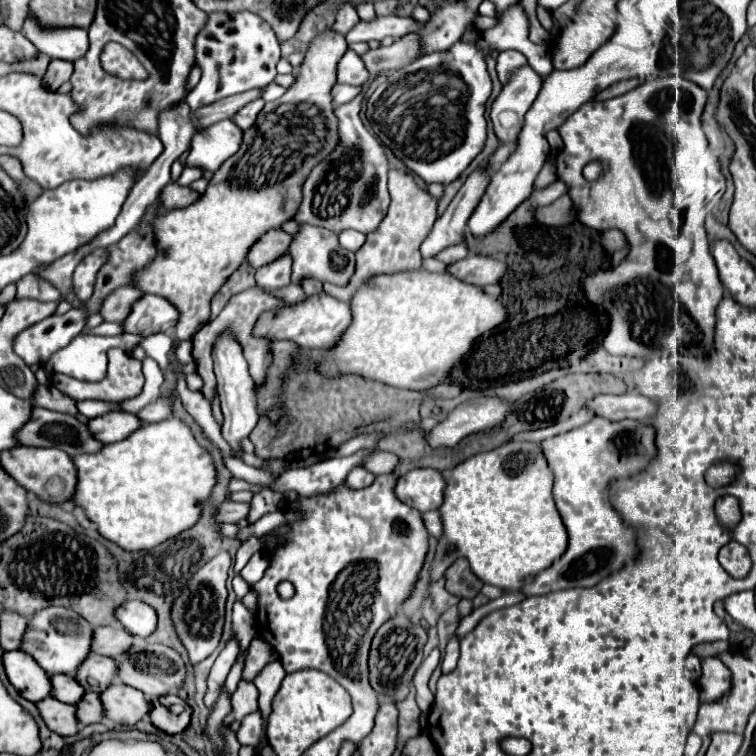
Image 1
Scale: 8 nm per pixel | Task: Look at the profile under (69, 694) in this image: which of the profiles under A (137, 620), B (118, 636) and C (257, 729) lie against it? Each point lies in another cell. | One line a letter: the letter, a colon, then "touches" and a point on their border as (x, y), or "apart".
A: apart
B: apart
C: apart

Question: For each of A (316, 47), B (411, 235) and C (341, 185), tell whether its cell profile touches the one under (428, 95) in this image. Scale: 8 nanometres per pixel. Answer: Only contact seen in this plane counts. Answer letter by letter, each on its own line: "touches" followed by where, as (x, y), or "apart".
A: apart
B: touches (407, 170)
C: touches (376, 138)

